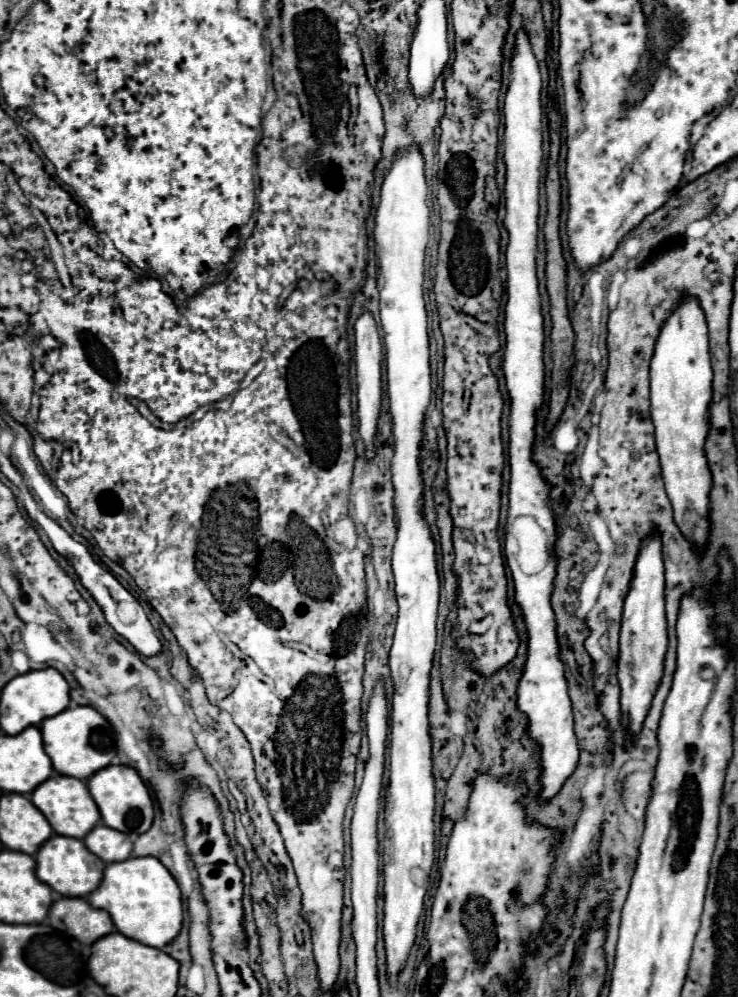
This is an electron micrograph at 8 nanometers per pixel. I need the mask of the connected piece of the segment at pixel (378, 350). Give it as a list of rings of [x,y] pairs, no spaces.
[[[363,311],[359,319],[355,321],[355,367],[357,367],[357,415],[359,415],[359,433],[367,447],[367,457],[373,457],[373,439],[377,433],[377,417],[381,407],[381,357],[383,357],[383,345],[379,339],[377,323],[373,319],[371,311]]]

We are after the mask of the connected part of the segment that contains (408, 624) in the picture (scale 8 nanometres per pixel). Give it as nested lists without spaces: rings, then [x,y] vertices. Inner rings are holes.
[[[417,143],[409,149],[399,149],[395,153],[393,165],[385,175],[381,185],[381,197],[375,211],[375,255],[379,263],[377,289],[381,293],[381,327],[383,343],[387,357],[387,395],[393,415],[393,435],[395,435],[395,457],[391,461],[393,487],[395,487],[395,517],[397,517],[397,541],[393,549],[393,573],[395,573],[395,593],[399,603],[399,617],[393,647],[389,653],[389,667],[393,677],[393,711],[391,711],[391,745],[389,745],[389,785],[385,789],[385,825],[387,833],[383,839],[383,941],[387,955],[387,979],[397,981],[399,971],[407,963],[409,951],[415,943],[417,921],[423,911],[423,897],[429,885],[429,873],[435,861],[435,829],[433,829],[433,811],[435,811],[435,785],[431,775],[431,735],[427,721],[427,703],[429,703],[429,671],[435,653],[437,639],[437,603],[439,603],[439,575],[435,563],[435,543],[429,535],[429,525],[421,513],[423,505],[423,485],[419,471],[419,441],[423,435],[423,413],[431,397],[431,371],[429,371],[429,337],[427,337],[427,313],[423,301],[423,259],[425,245],[429,237],[429,207],[427,207],[427,183],[423,171],[423,155]]]

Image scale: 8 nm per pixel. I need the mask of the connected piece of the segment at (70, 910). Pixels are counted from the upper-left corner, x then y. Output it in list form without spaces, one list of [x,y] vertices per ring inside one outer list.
[[[61,897],[51,905],[49,925],[53,929],[63,929],[63,933],[71,933],[79,943],[91,945],[99,937],[115,931],[115,925],[107,911],[93,909],[81,897]]]

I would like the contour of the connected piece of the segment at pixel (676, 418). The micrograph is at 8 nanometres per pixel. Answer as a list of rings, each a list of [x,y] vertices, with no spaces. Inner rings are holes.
[[[683,297],[677,309],[673,309],[663,321],[659,337],[655,341],[655,351],[651,357],[651,421],[655,425],[657,453],[661,459],[663,481],[667,495],[675,511],[675,523],[681,533],[695,545],[703,547],[709,533],[707,509],[709,509],[709,491],[711,491],[711,473],[703,453],[705,435],[709,431],[709,401],[711,401],[711,381],[713,371],[709,363],[709,345],[707,345],[707,321],[697,297]]]

